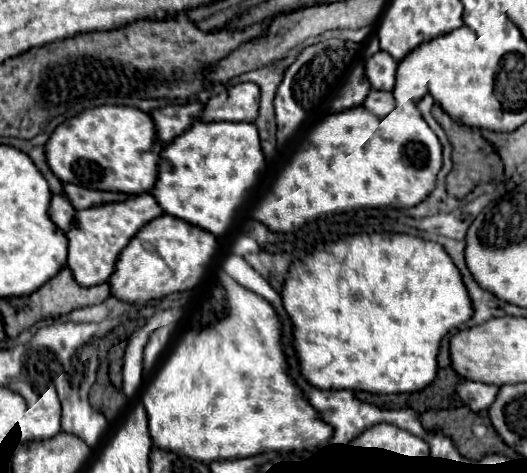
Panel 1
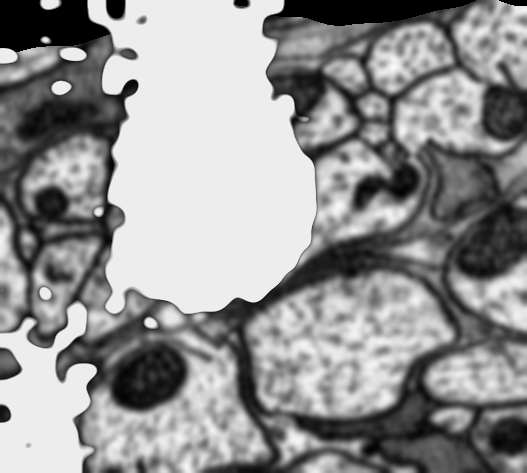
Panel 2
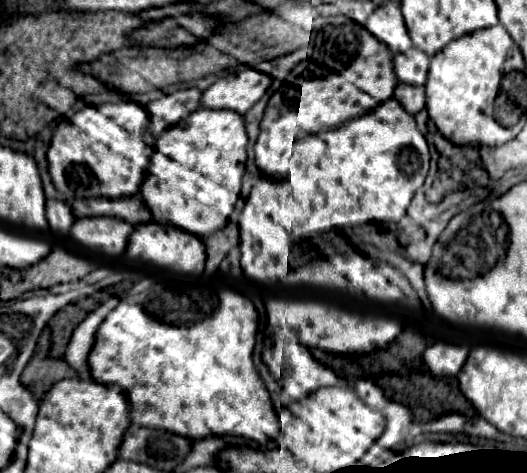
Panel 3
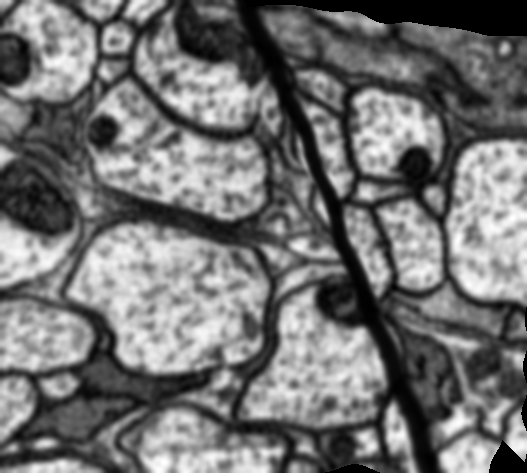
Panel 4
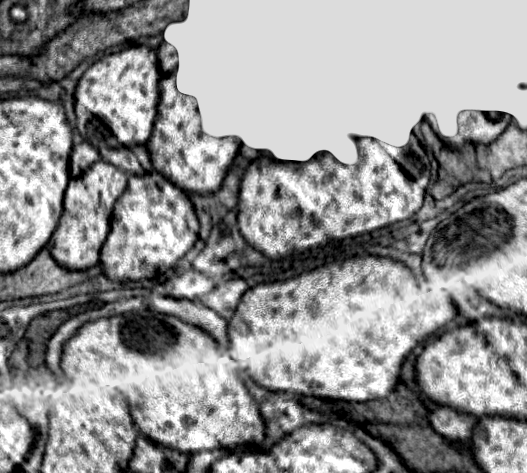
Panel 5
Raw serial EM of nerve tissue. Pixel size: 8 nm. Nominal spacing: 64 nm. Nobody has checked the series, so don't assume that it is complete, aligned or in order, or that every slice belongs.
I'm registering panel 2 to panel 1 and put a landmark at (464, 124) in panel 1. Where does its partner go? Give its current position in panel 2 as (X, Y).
(453, 152)

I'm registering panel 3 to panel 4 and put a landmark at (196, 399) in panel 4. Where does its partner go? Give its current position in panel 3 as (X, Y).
(312, 382)

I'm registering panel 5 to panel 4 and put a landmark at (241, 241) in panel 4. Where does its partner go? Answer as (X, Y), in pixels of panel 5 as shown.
(264, 281)

